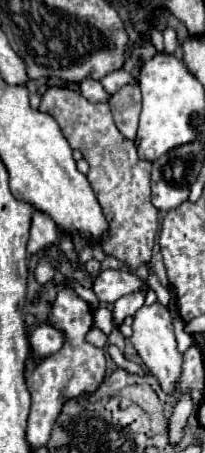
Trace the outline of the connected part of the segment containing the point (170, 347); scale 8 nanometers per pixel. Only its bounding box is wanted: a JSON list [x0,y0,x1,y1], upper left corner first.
[131,302,183,394]

